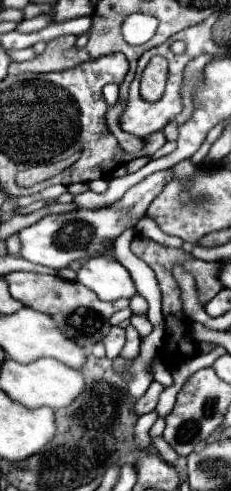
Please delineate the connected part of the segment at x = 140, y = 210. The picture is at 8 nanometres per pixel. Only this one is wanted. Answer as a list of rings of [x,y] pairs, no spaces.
[[[173,169],[155,171],[149,177],[145,177],[141,183],[131,187],[125,197],[117,203],[113,203],[109,209],[97,209],[97,211],[75,211],[75,213],[63,213],[63,215],[47,215],[39,219],[37,223],[21,229],[19,241],[21,241],[21,257],[47,265],[53,269],[65,269],[71,261],[83,259],[85,255],[103,255],[103,241],[119,237],[127,227],[135,227],[137,219],[141,219],[149,207],[149,203],[161,193],[161,189],[173,179]]]

